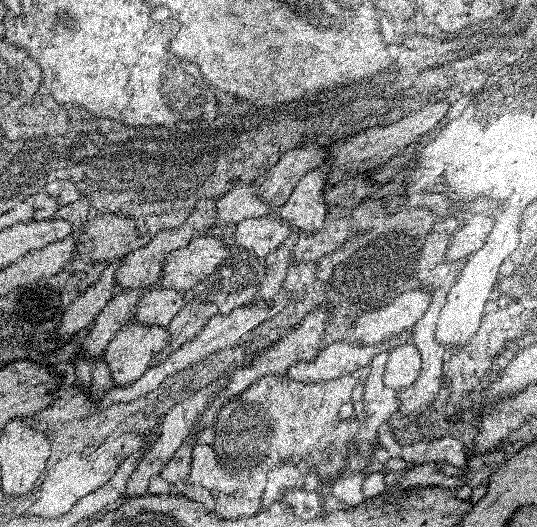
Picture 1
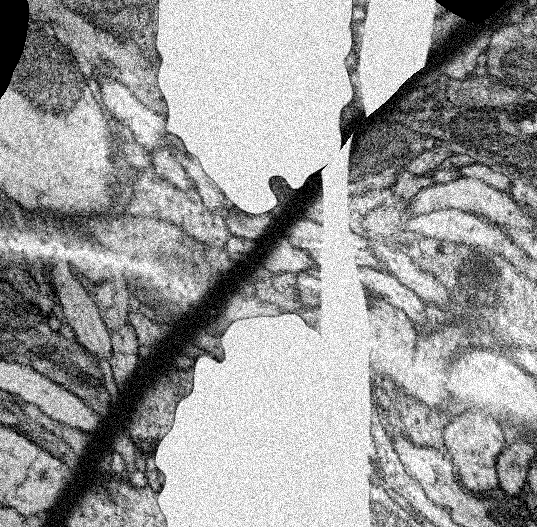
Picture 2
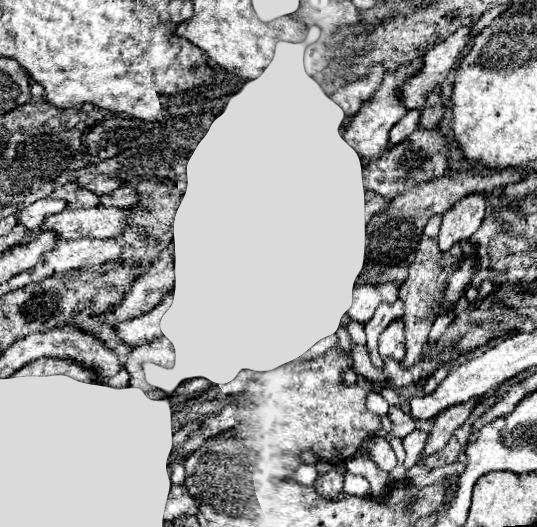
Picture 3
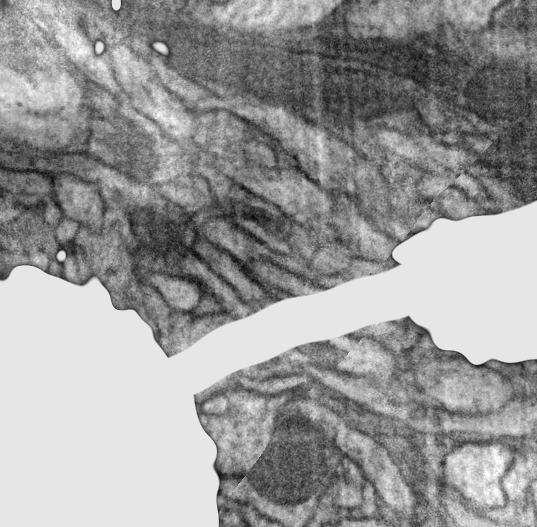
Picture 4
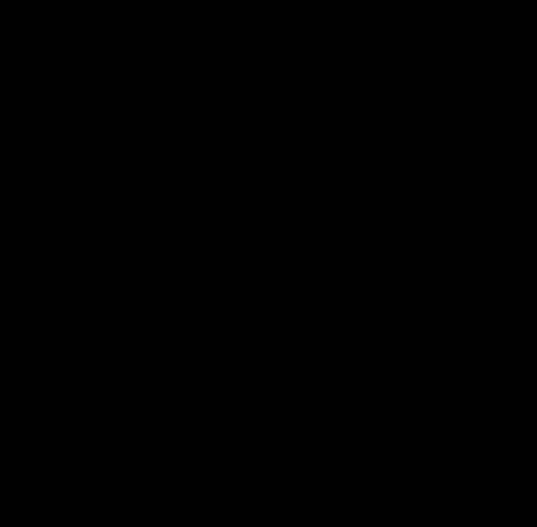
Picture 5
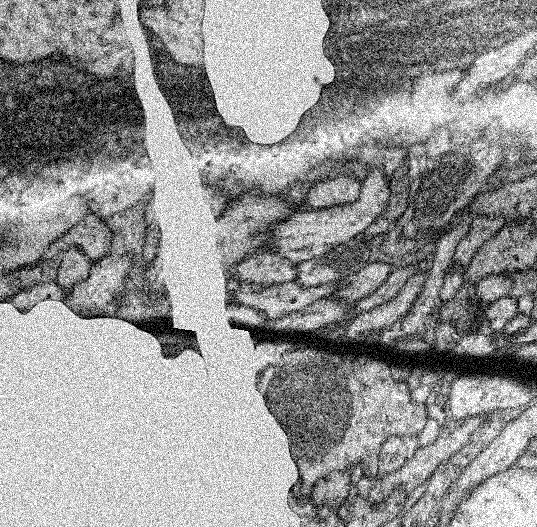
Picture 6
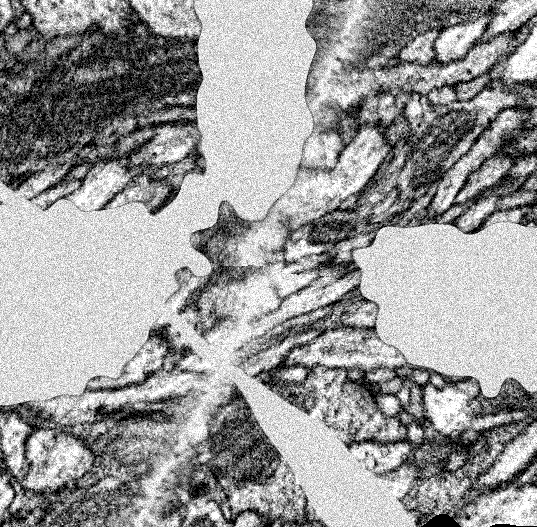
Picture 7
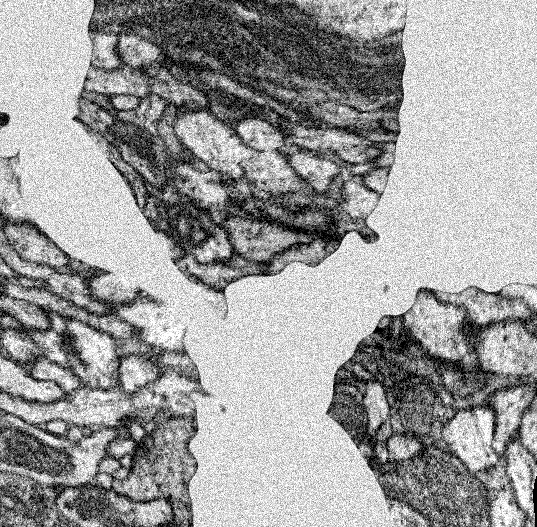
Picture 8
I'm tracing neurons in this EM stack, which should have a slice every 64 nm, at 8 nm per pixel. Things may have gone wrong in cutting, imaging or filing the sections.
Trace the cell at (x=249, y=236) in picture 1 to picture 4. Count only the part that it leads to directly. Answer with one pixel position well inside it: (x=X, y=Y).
(x=258, y=153)

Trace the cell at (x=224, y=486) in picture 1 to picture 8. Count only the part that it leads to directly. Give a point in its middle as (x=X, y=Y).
(x=399, y=447)

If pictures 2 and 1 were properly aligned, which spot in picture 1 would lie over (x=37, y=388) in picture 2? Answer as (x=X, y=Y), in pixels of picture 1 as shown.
(x=523, y=363)

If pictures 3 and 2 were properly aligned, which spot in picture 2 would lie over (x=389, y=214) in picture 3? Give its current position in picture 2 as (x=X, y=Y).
(x=185, y=253)

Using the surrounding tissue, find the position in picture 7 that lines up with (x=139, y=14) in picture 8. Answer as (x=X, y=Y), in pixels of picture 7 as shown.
(x=426, y=4)

